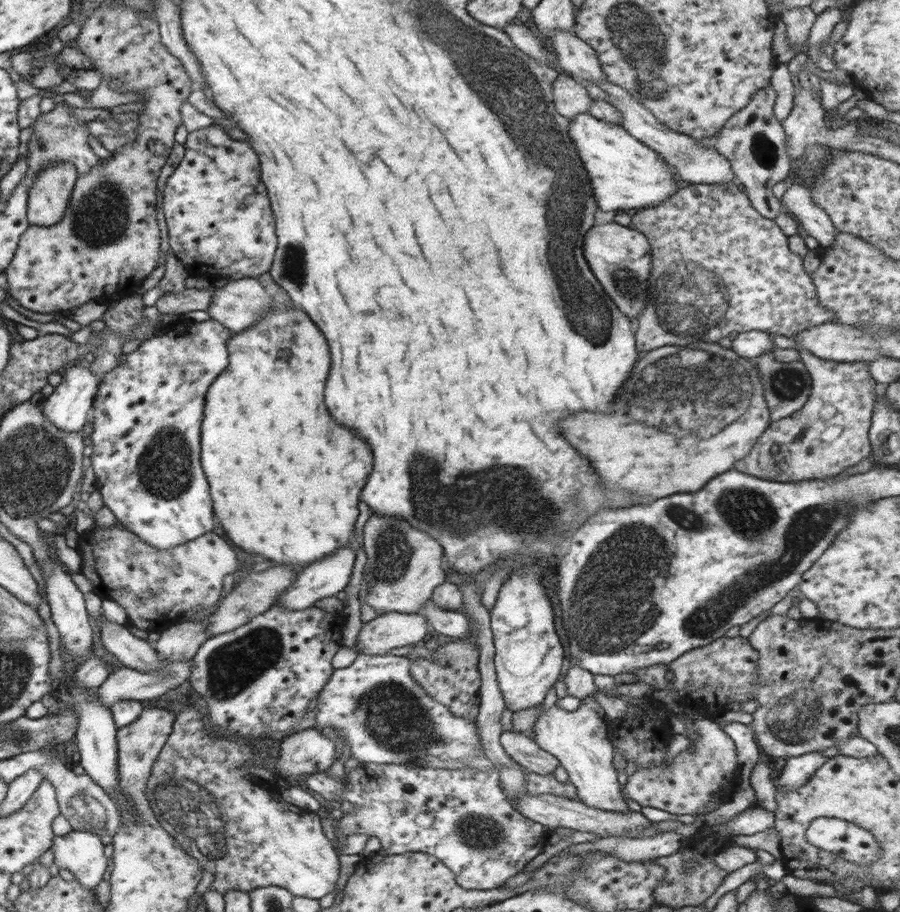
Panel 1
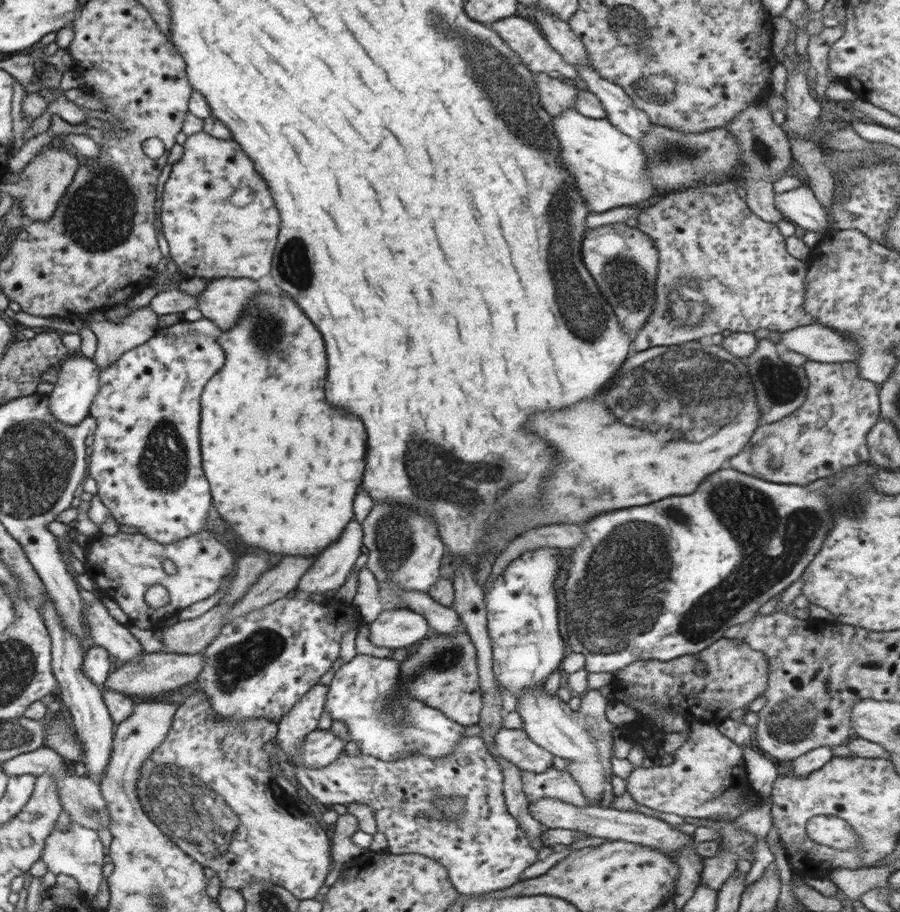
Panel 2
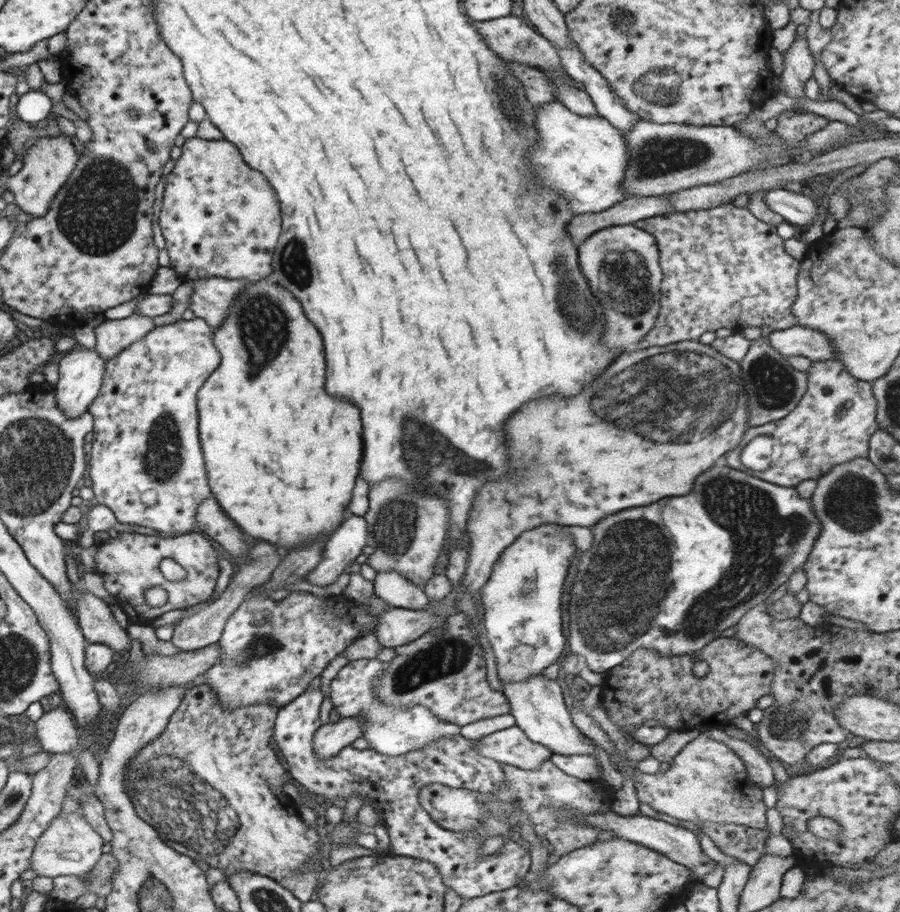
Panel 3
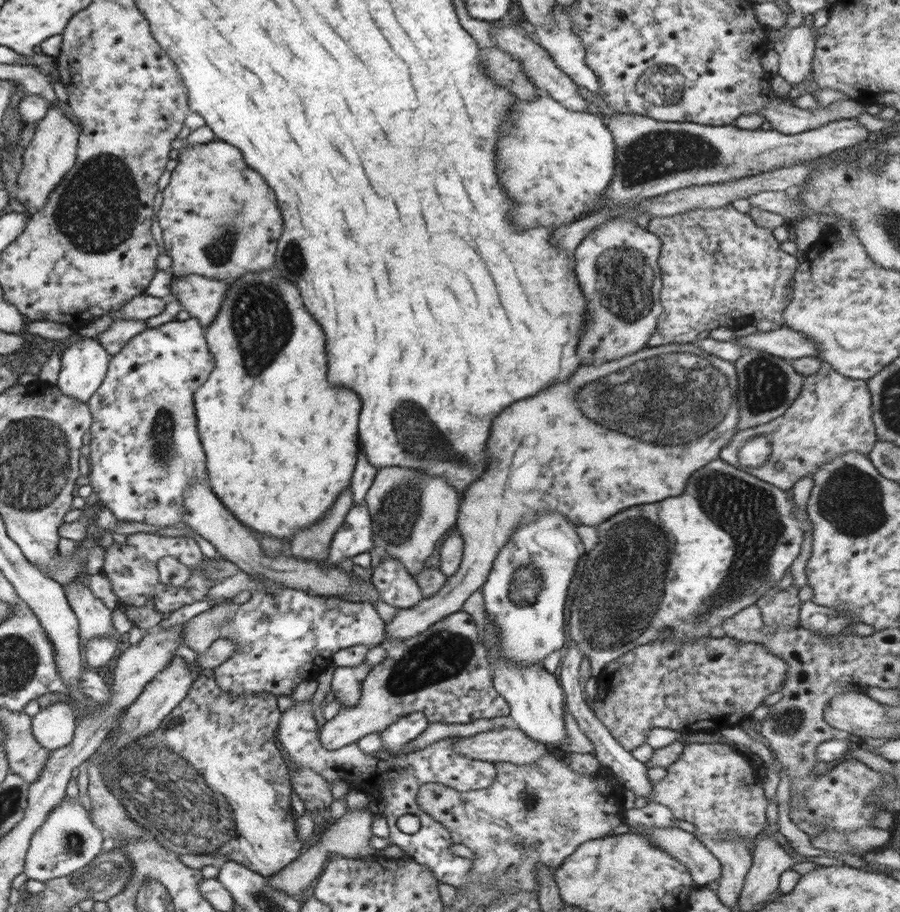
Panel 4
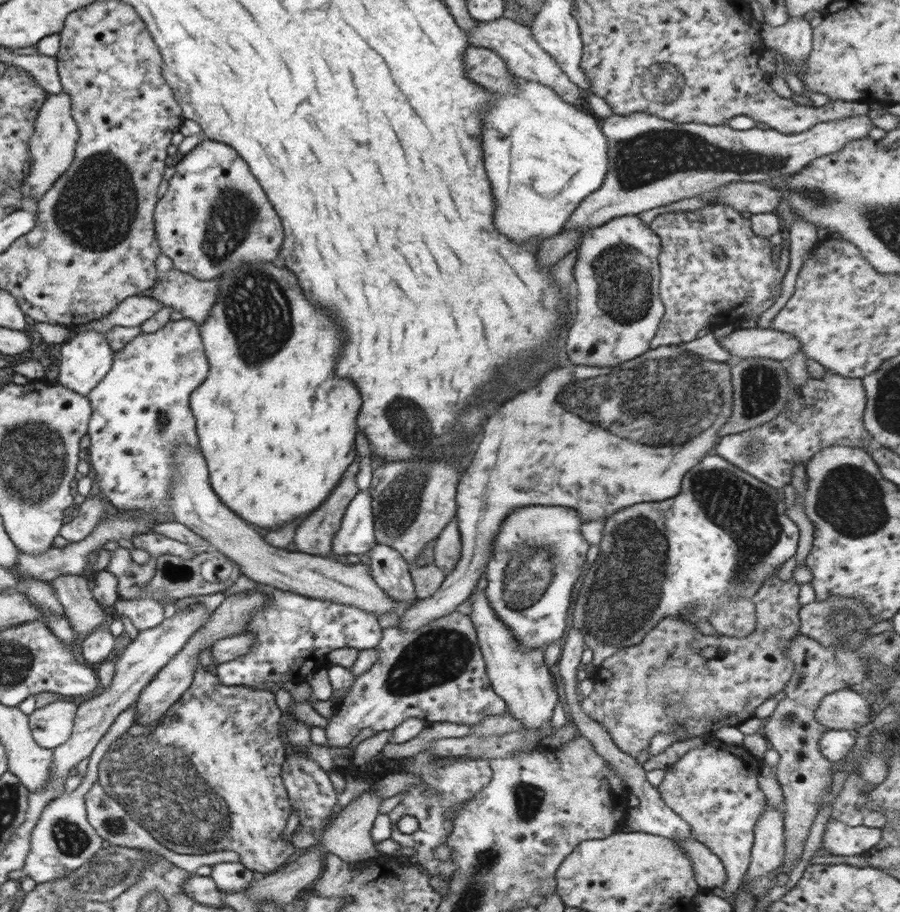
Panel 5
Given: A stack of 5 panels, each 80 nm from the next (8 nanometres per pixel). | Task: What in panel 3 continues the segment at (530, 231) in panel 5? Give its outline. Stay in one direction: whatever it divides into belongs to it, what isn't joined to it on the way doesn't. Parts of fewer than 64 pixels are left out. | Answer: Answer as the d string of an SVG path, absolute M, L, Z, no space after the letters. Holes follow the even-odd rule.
M560 101L536 106L538 144L528 152L543 188L567 198L574 214L597 213L632 197L621 186L629 161L623 133L602 117L580 116Z

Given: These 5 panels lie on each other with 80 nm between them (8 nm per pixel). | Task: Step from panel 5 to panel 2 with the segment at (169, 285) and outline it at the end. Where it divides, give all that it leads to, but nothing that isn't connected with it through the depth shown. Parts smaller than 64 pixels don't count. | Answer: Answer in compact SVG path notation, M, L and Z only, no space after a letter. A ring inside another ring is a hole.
M250 278L211 279L197 296L197 308L204 318L227 331L237 325L245 306L259 292L258 283Z

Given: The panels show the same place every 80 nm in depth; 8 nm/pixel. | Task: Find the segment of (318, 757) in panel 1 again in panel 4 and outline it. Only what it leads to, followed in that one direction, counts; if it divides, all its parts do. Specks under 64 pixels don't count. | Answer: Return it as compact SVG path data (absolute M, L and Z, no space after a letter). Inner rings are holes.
M459 611L429 626L424 632L404 640L386 637L381 642L386 650L386 658L374 665L364 677L360 687L360 698L351 707L342 708L338 714L327 721L320 731L318 740L328 750L338 750L344 746L357 743L372 732L381 732L413 712L423 712L430 723L468 724L479 718L498 718L509 716L509 706L493 687L490 677L487 651L480 643L478 628L470 614Z

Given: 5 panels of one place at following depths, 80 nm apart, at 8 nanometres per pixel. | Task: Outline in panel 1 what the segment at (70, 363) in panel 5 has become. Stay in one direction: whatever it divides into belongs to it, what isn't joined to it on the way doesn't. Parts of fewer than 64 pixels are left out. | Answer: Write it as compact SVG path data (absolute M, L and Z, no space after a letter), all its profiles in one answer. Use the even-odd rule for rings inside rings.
M84 361L68 365L62 370L62 381L55 387L42 404L43 415L55 426L64 432L78 432L88 420L88 412L92 408L95 396L98 394L100 379Z

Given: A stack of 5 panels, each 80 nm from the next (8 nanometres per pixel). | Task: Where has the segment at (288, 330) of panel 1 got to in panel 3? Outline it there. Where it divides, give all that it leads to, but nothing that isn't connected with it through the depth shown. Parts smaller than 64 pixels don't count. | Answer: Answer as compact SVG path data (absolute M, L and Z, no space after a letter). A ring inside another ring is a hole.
M266 279L257 281L246 280L245 287L239 292L235 301L230 305L229 313L223 323L216 327L211 336L216 350L220 353L221 361L206 379L206 382L197 392L197 409L199 412L199 437L206 464L206 476L208 478L211 495L218 502L222 512L227 514L230 520L238 524L238 528L244 534L252 536L259 542L272 542L286 544L286 548L302 547L304 544L312 544L316 540L329 539L343 521L344 512L348 511L348 504L352 500L360 460L363 460L362 424L360 424L360 412L358 408L348 400L336 400L334 396L326 394L324 390L324 346L322 336L316 330L316 326L306 318L305 310L300 306L300 301L283 286L276 283L269 284Z

